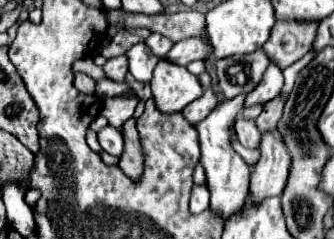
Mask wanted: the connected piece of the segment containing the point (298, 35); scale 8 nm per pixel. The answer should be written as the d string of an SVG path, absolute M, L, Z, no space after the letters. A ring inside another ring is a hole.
M276 21L270 39L262 49L270 63L278 65L280 69L286 69L310 51L312 41L316 37L316 29L318 23Z

